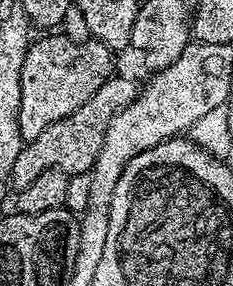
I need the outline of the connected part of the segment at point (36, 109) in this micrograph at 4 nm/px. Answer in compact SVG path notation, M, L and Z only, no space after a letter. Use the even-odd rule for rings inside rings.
M61 33L51 34L54 34L51 38L31 41L24 56L18 109L18 124L23 143L36 140L36 136L40 136L40 132L44 132L44 128L48 128L56 120L72 116L72 112L83 106L112 74L112 52L104 43L93 40L74 42Z

